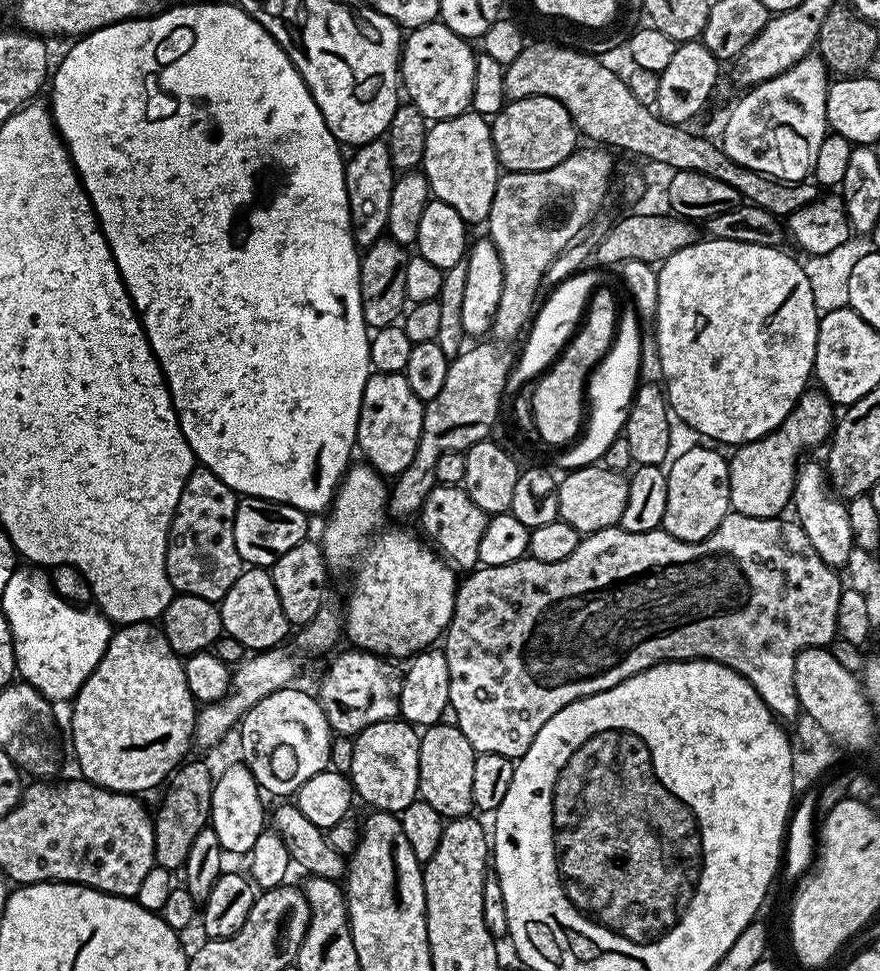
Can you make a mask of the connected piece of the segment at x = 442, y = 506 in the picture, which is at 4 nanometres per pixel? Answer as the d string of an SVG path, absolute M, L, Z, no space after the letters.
M436 484L418 513L420 524L424 527L423 535L431 541L439 555L460 570L472 570L480 564L478 546L486 531L488 517L489 513L474 506L474 500L466 494L464 487L455 484Z

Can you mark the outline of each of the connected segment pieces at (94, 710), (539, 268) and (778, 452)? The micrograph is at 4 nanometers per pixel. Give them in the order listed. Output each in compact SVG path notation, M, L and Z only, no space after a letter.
M152 622L125 624L113 631L102 662L98 662L94 674L82 682L70 707L72 748L76 751L79 775L111 792L145 794L160 783L161 787L185 763L188 747L194 744L198 701L190 694L190 686L186 686L184 660L176 655L163 631Z
M596 146L588 147L592 148L573 152L550 170L505 171L500 177L486 221L487 235L500 256L504 275L502 298L498 298L491 331L493 337L497 336L497 341L512 340L520 331L519 336L525 331L537 311L536 295L540 292L540 283L545 283L549 266L591 222L592 215L599 210L608 192L608 186L610 190L614 176L613 153Z
M806 390L800 401L790 410L780 428L768 436L758 438L749 444L739 445L731 453L730 470L731 511L741 512L750 518L776 518L784 507L789 507L792 492L796 489L798 465L807 448L816 448L831 437L834 427L834 405L823 392Z

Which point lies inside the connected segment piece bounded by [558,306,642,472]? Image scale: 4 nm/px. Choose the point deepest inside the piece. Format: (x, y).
(611, 385)

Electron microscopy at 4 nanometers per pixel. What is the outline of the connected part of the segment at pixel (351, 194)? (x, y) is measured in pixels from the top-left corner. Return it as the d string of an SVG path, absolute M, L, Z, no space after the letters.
M383 139L361 144L351 157L347 157L344 166L344 181L348 195L348 209L352 223L352 236L361 249L368 249L372 243L385 235L390 214L390 194L397 173L392 167L390 150Z

